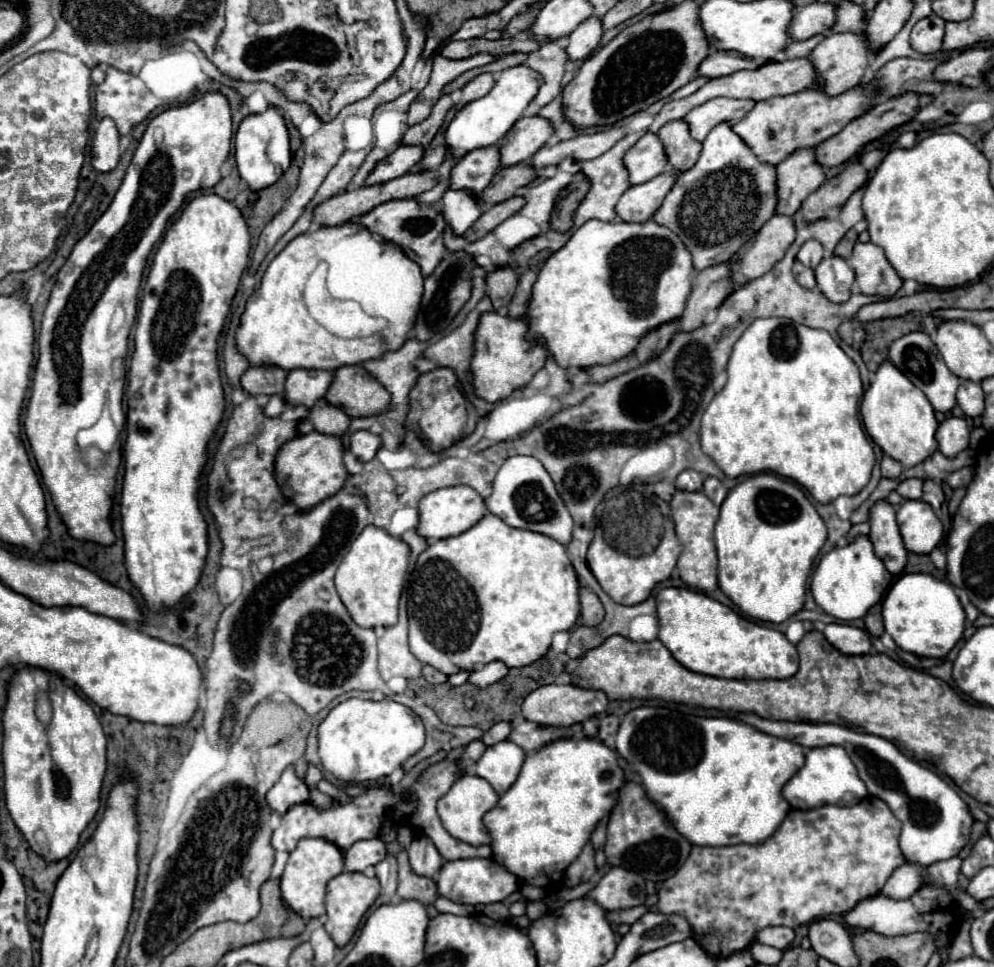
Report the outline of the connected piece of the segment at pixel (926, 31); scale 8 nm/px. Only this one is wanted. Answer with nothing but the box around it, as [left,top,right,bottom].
[910,15,946,53]

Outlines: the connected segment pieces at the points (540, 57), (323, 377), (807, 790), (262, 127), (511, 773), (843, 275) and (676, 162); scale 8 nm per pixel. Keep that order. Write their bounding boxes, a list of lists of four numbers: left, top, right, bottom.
[[524,43,566,107],[284,369,332,407],[782,745,868,811],[234,107,292,189],[474,741,526,795],[814,257,854,303],[658,121,700,173]]

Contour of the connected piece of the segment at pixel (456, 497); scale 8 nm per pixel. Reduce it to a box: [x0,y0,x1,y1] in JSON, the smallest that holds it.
[418,485,486,541]

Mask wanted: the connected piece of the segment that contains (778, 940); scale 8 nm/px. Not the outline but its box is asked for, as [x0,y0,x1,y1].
[756,927,794,949]

